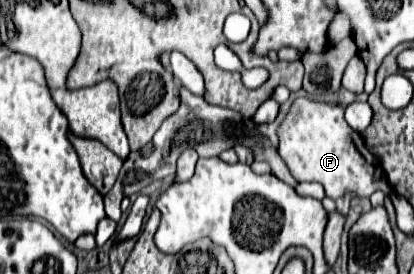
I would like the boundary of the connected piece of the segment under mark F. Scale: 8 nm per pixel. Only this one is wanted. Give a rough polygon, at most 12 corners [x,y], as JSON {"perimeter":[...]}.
{"perimeter":[[297,98],[279,154],[297,182],[389,194],[377,158],[337,104]]}

